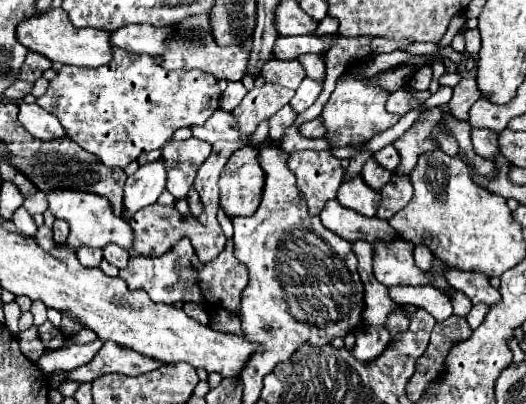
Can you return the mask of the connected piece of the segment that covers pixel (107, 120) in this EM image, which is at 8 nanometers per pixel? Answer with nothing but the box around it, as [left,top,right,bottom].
[36,51,220,169]

